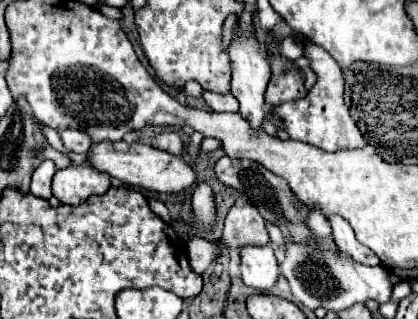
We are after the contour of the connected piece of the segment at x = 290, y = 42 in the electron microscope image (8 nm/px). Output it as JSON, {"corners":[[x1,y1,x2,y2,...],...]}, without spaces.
{"corners":[[289,35,281,41,281,53,283,57,289,57,289,59,299,59,303,57,303,41,299,41,297,37]]}

